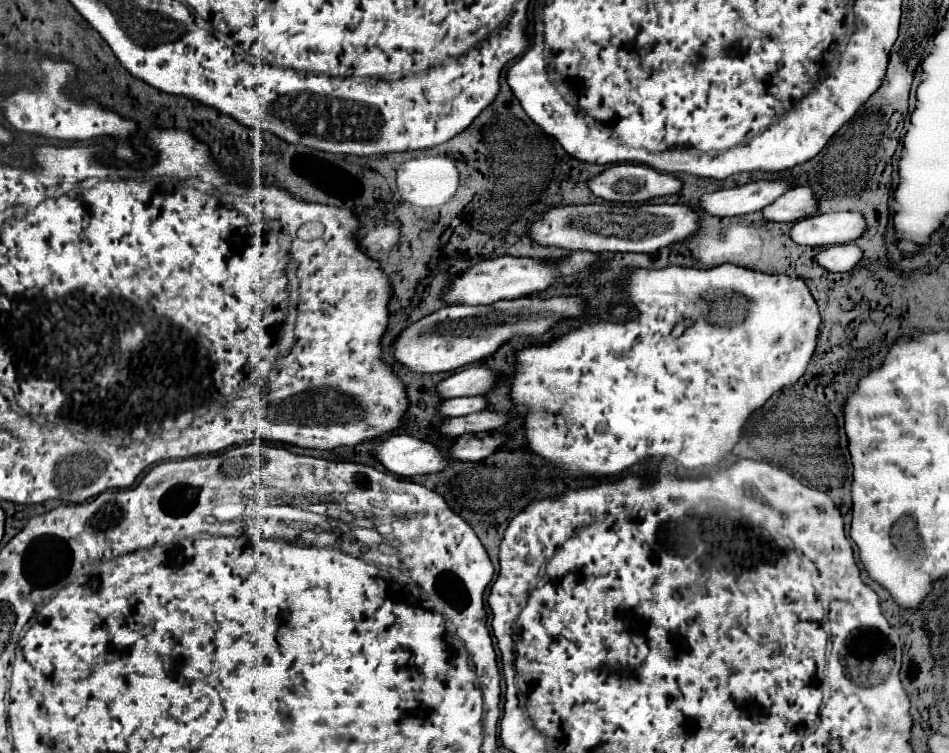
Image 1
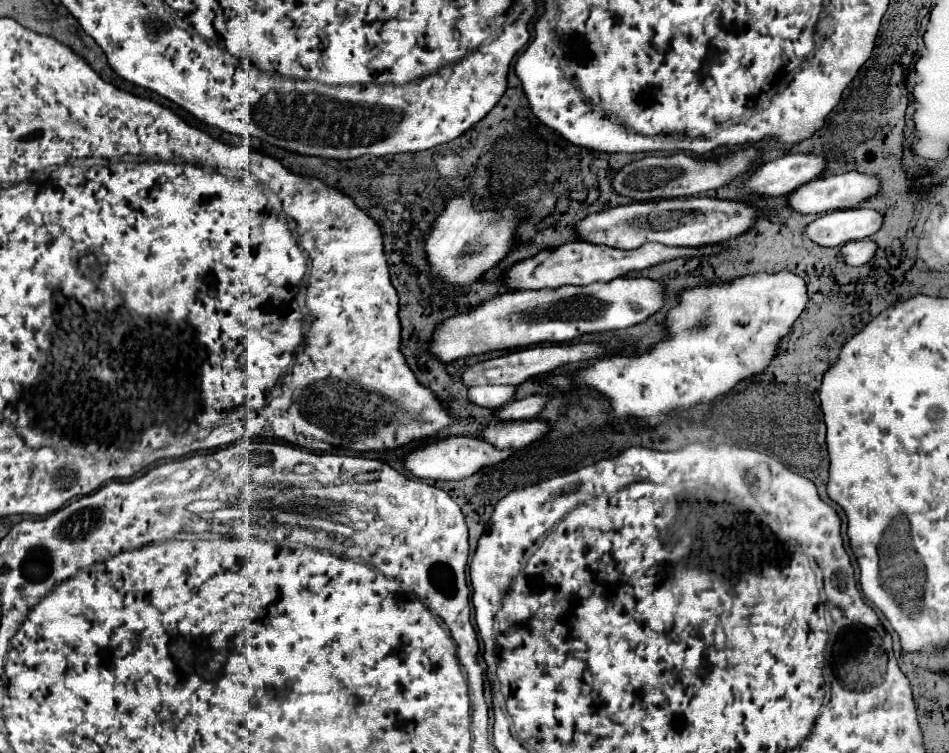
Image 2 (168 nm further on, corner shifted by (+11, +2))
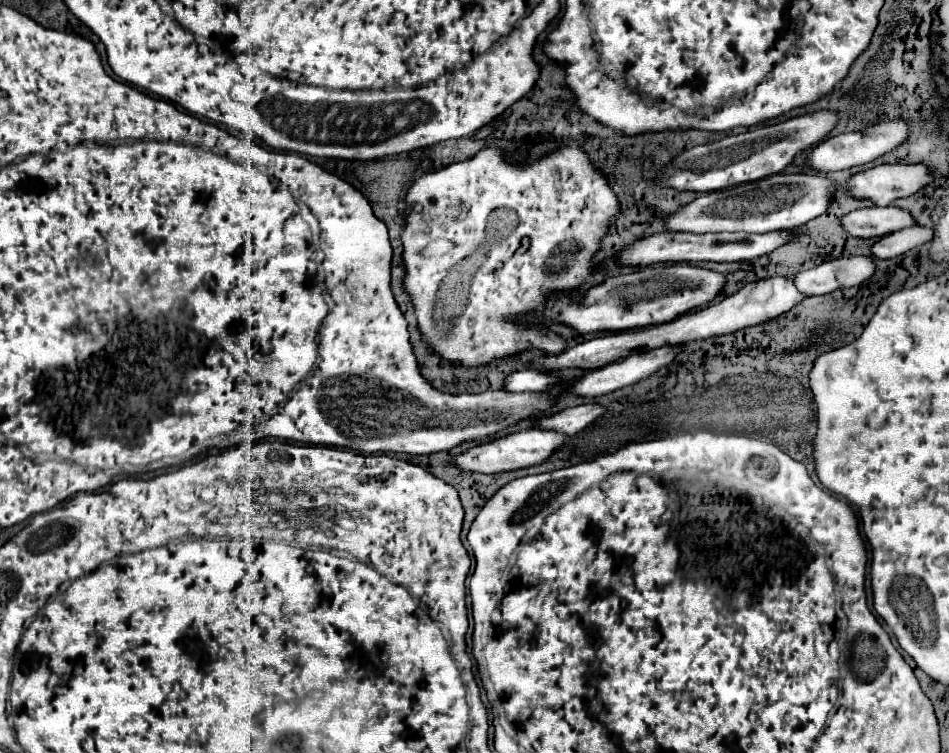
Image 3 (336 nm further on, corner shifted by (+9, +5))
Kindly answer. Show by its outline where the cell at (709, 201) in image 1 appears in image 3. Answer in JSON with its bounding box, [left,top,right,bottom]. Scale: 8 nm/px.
[804,120,908,174]

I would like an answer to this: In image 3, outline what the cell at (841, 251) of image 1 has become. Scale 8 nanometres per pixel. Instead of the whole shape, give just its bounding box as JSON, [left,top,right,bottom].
[870,226,930,260]

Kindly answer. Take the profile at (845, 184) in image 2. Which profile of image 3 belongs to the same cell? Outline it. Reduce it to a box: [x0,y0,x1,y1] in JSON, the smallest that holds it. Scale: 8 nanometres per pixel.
[846,164,932,206]

